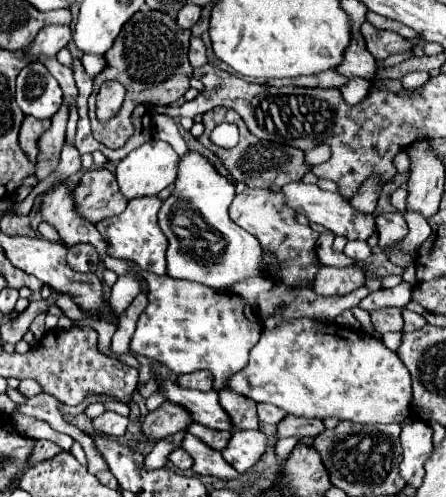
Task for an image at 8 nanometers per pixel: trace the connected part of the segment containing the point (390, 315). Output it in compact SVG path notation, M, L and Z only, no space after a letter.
M386 307L386 309L380 309L380 311L374 311L370 313L372 317L372 323L374 323L374 329L378 333L388 333L388 331L402 331L402 309L396 309L396 307Z

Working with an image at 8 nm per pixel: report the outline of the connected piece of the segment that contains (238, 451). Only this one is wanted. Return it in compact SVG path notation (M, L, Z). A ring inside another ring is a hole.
M234 431L228 447L222 451L222 457L238 473L246 473L260 461L266 445L268 439L262 431Z

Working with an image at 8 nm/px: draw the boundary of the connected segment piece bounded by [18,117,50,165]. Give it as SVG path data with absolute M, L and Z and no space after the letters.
M24 117L24 123L22 123L22 129L20 129L20 147L24 149L24 153L28 155L28 159L36 165L38 161L38 139L40 135L50 127L50 121L44 119L34 119L34 117Z

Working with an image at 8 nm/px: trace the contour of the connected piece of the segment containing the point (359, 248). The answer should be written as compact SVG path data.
M348 241L344 253L354 261L364 261L370 257L370 247L366 241Z

